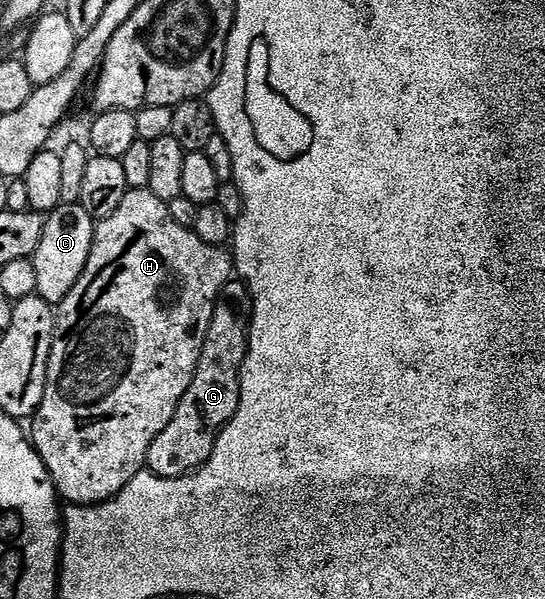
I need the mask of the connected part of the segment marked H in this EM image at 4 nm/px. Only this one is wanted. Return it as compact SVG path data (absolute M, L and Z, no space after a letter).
M146 188L129 189L128 195L114 208L110 216L96 222L94 244L90 248L90 260L86 260L86 268L82 276L78 276L78 284L70 288L70 296L62 300L56 310L56 327L50 348L50 364L46 372L46 392L42 392L42 404L30 419L30 441L32 447L42 456L42 464L50 472L56 485L56 493L65 503L74 506L96 506L99 502L109 502L134 476L145 469L150 452L150 444L158 440L162 428L174 420L174 412L178 412L178 404L182 396L186 396L186 388L190 388L190 380L194 380L194 372L198 368L198 360L202 356L202 348L206 340L206 332L210 328L210 320L214 316L216 302L220 298L224 285L234 274L234 258L227 249L206 244L206 240L198 240L193 230L187 230L174 216L170 216L167 202L158 200Z

